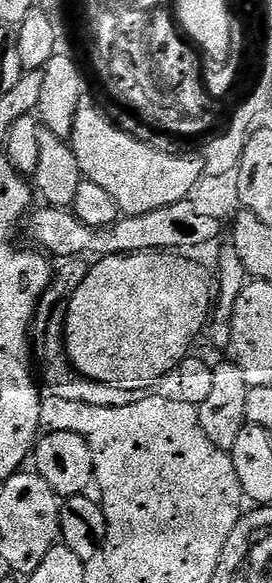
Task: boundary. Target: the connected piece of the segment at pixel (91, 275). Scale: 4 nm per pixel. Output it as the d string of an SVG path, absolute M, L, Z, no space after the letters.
M157 250L154 252L129 252L122 256L102 256L99 257L89 267L86 278L74 290L72 300L68 303L68 317L64 320L64 341L68 351L68 360L79 375L90 378L96 384L109 384L118 386L122 390L134 390L143 393L151 384L156 384L164 375L175 373L182 361L193 351L192 343L196 340L196 335L205 331L210 320L210 313L214 307L214 284L204 273L204 268L200 264L195 264L192 260L187 260L187 255L177 254L172 250Z

